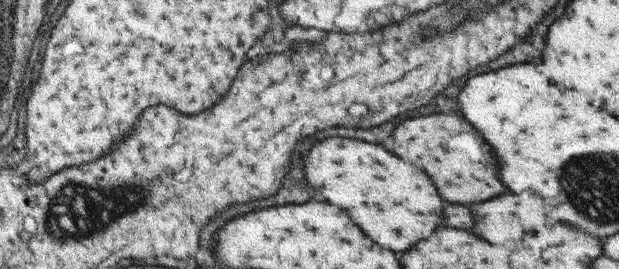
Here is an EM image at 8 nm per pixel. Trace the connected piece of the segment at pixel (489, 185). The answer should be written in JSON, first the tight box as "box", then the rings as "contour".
{"box":[392,115,506,203],"contour":[[[428,115],[402,123],[406,145],[394,145],[392,151],[414,165],[420,165],[438,187],[440,195],[454,203],[480,203],[506,193],[500,181],[498,159],[482,135],[458,115]]]}

